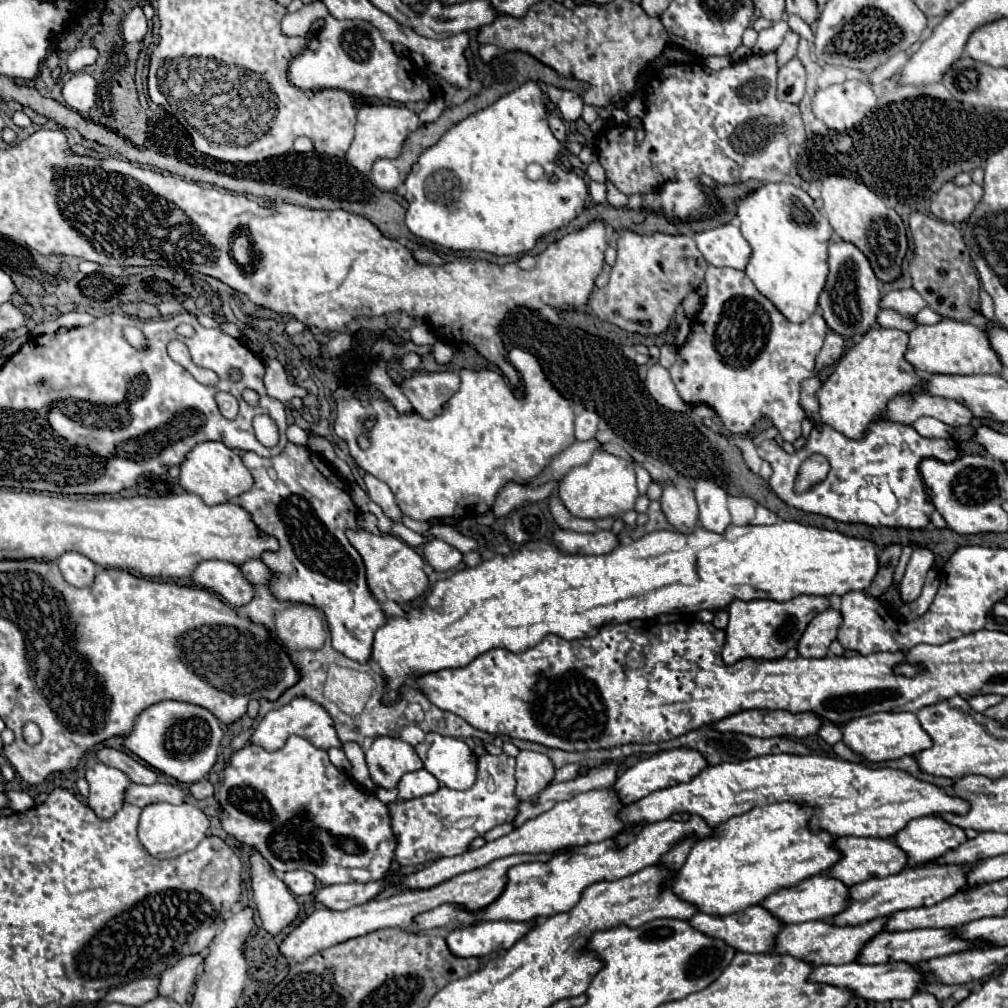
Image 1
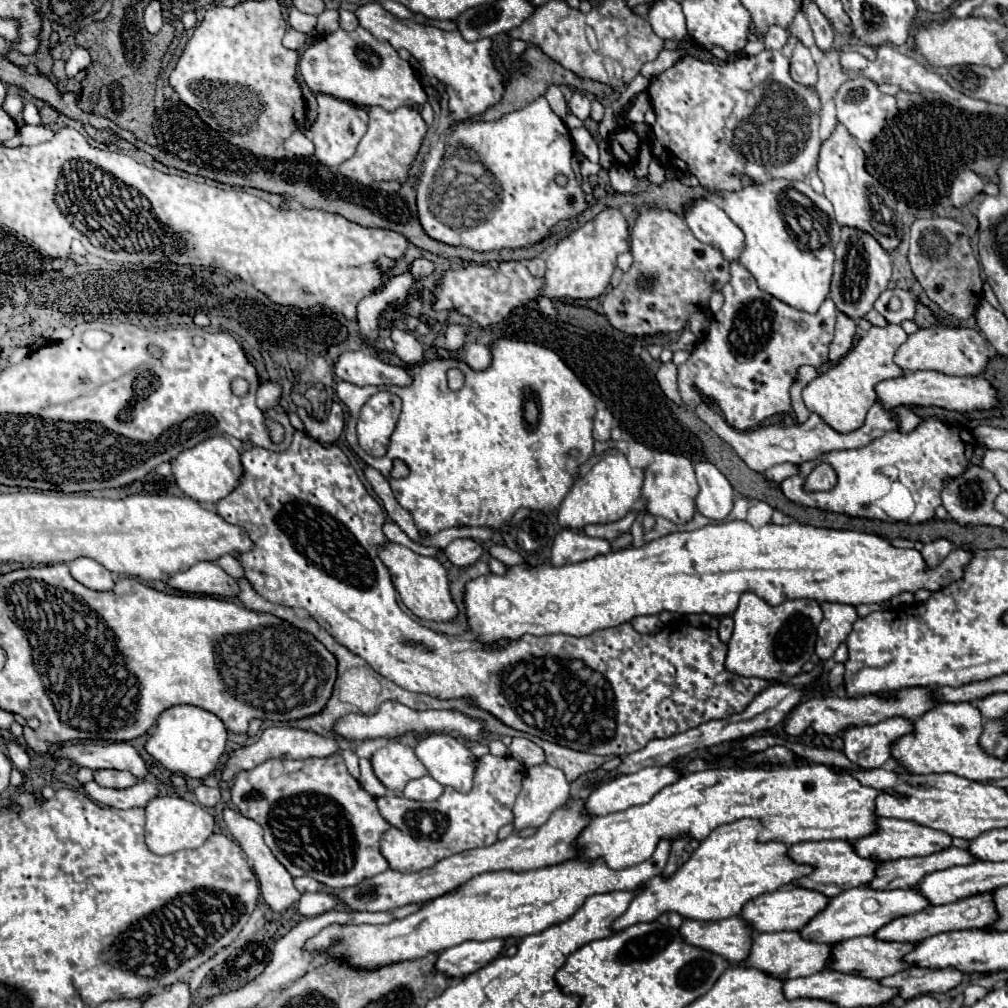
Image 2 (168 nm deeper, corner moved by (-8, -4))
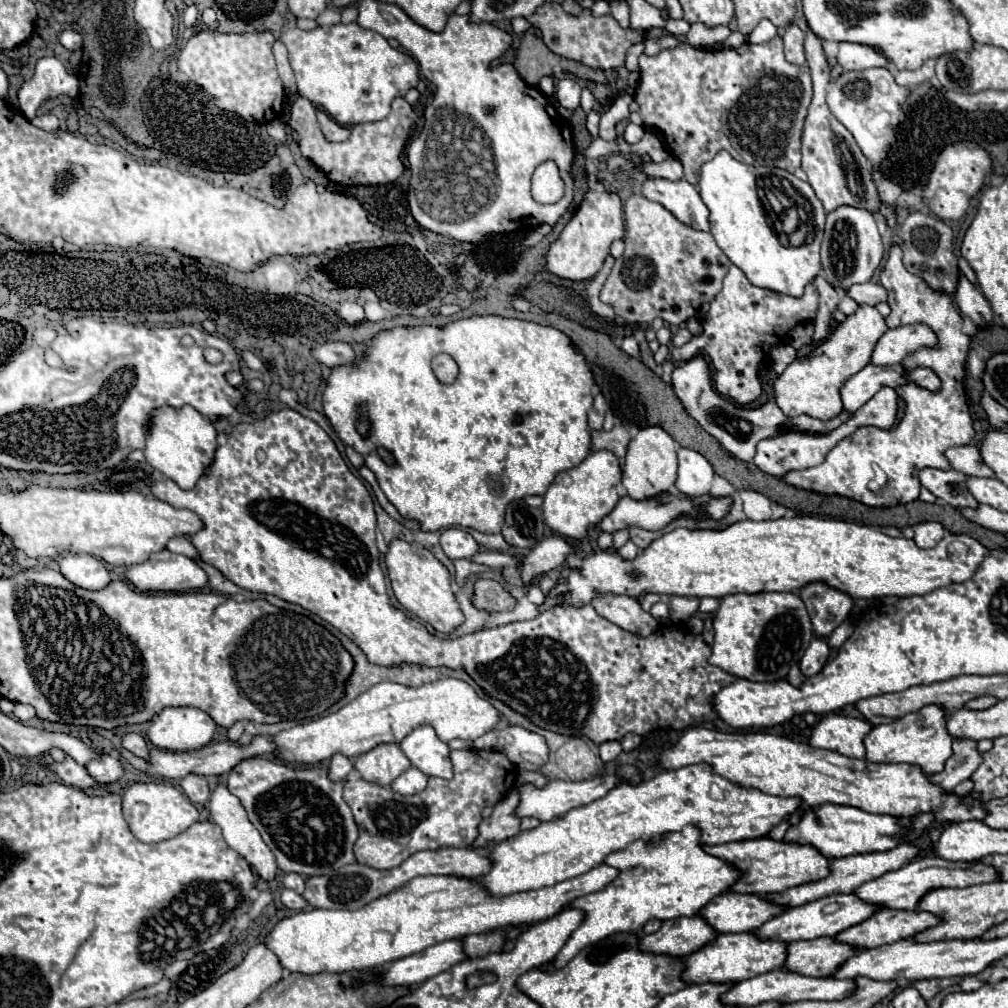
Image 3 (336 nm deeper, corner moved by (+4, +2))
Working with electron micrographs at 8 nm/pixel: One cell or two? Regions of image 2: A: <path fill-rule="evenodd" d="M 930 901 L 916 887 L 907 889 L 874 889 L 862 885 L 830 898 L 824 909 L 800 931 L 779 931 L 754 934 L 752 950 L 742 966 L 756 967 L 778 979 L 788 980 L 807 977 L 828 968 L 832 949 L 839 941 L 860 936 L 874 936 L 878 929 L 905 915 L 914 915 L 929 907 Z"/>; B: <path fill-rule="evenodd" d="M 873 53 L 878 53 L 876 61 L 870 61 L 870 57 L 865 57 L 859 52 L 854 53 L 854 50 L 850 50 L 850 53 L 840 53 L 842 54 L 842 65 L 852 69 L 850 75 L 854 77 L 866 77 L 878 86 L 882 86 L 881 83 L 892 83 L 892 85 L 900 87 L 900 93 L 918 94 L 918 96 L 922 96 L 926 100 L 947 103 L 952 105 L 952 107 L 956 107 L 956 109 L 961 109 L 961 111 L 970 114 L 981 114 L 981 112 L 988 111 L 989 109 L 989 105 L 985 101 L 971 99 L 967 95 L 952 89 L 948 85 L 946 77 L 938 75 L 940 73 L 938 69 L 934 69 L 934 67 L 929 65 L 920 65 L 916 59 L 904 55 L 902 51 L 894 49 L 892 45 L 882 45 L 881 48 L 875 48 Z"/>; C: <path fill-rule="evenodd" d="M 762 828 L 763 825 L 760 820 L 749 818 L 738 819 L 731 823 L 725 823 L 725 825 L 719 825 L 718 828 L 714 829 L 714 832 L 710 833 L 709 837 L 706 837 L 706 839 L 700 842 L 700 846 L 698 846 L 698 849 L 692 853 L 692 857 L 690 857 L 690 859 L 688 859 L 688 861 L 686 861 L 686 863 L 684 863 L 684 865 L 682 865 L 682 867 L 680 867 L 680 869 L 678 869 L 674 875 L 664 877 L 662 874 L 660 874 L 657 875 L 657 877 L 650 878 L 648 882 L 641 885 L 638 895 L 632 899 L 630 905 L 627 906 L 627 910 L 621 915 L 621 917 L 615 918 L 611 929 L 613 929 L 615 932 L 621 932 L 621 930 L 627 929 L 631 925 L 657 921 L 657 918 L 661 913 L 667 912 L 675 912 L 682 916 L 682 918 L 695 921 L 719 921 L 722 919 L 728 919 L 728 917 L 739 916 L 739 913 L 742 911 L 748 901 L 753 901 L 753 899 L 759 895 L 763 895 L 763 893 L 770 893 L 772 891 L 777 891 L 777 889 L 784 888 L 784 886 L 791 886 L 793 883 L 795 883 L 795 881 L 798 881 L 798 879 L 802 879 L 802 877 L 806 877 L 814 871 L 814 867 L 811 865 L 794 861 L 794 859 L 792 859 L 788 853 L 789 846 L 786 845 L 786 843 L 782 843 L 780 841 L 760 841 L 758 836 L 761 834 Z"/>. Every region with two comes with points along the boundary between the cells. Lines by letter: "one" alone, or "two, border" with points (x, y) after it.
A: two, border (799, 931), (807, 940), (834, 944)
B: one
C: one

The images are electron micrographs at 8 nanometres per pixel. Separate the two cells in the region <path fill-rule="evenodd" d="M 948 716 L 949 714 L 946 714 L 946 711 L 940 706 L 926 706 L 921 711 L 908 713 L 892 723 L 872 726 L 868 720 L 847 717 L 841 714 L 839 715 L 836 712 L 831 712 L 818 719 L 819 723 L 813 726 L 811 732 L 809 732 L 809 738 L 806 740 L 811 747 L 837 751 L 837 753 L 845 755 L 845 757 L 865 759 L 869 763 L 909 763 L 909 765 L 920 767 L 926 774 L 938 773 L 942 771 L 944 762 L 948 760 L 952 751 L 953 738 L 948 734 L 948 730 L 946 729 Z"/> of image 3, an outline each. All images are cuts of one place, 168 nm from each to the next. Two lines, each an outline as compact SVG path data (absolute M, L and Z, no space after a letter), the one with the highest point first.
M926 706L921 711L908 713L892 723L873 726L863 741L866 748L865 760L869 763L909 763L909 765L920 767L926 774L942 771L944 762L950 757L953 742L952 736L948 734L946 729L948 716L949 714L946 714L946 711L940 706Z
M831 712L818 721L806 739L811 747L837 751L845 757L865 759L866 748L863 741L873 727L868 720Z

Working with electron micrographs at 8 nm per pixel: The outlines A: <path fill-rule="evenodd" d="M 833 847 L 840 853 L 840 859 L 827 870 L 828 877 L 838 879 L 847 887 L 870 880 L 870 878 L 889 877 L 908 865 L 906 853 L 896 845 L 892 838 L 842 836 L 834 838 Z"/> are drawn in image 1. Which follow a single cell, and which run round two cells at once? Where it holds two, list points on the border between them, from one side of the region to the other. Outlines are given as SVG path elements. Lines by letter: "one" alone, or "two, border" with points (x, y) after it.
A: one

